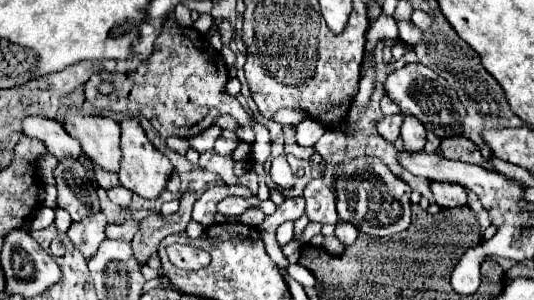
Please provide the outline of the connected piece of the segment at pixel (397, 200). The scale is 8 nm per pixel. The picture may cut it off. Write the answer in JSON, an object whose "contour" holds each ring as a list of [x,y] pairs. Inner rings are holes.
{"contour":[[[360,156],[342,164],[342,172],[334,182],[334,192],[340,220],[354,224],[368,236],[392,236],[410,226],[410,186],[374,156]]]}

